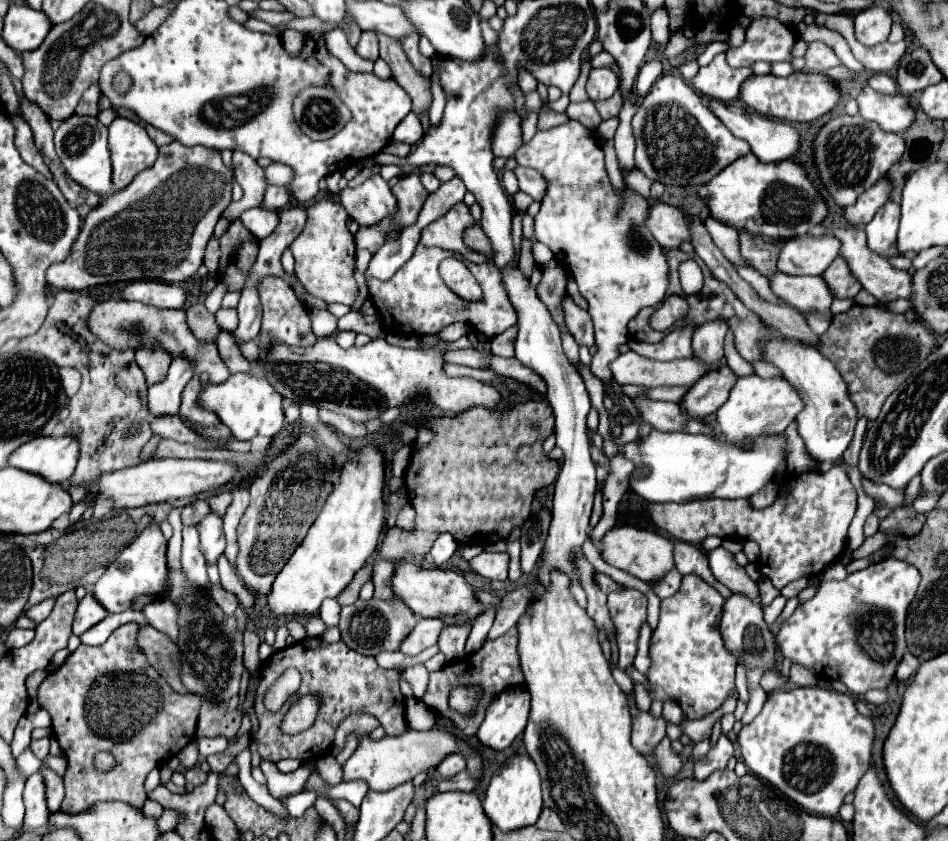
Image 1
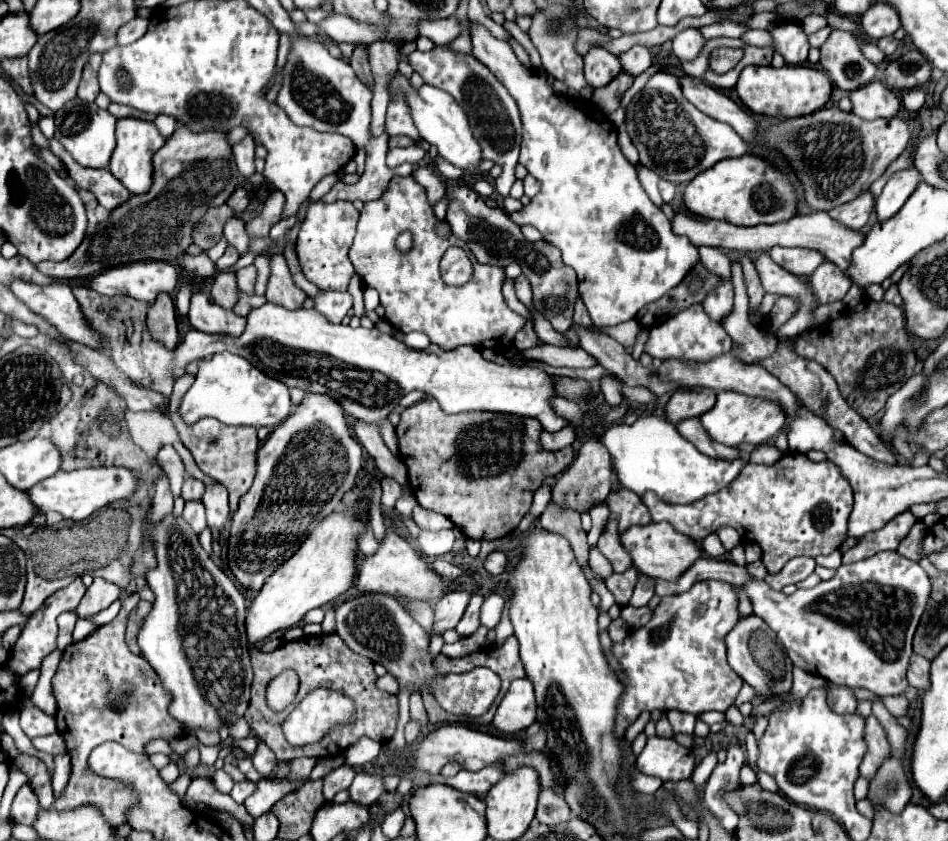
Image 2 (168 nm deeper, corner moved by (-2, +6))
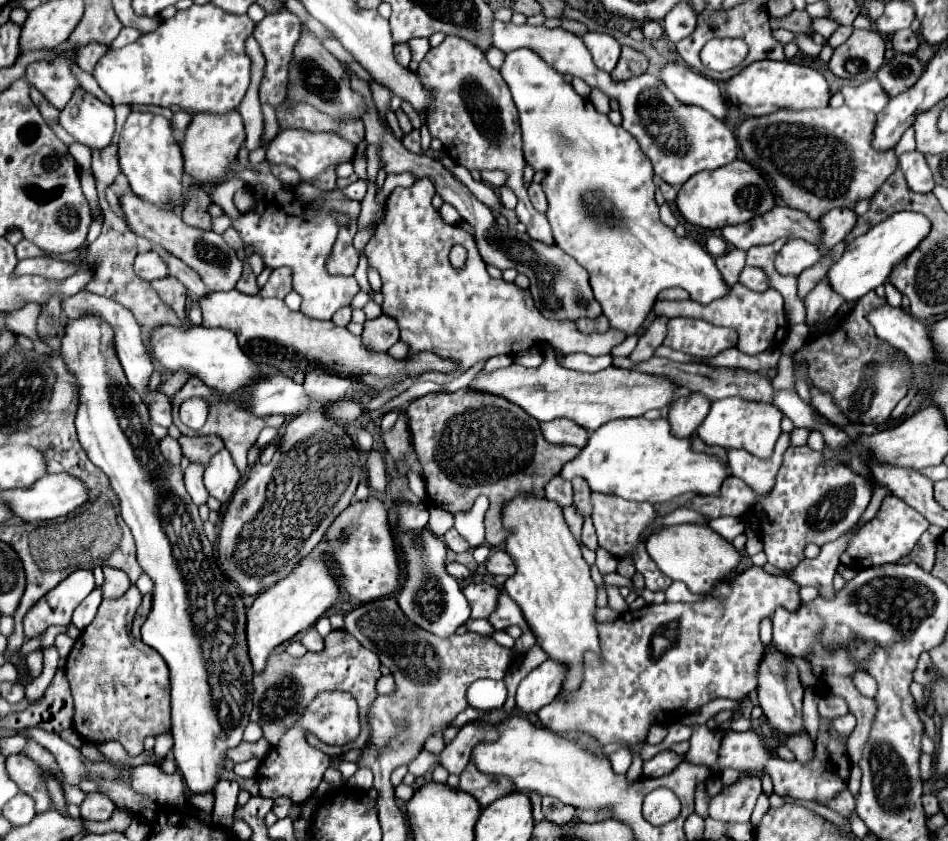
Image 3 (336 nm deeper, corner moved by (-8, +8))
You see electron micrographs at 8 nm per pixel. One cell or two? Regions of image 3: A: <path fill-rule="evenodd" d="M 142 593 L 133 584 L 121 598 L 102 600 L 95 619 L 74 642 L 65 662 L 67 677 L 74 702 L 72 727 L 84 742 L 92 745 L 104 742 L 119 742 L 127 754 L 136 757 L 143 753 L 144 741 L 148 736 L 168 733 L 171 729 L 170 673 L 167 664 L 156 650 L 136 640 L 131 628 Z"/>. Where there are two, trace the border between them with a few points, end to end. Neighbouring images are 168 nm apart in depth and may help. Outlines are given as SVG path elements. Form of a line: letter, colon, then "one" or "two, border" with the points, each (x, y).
A: one

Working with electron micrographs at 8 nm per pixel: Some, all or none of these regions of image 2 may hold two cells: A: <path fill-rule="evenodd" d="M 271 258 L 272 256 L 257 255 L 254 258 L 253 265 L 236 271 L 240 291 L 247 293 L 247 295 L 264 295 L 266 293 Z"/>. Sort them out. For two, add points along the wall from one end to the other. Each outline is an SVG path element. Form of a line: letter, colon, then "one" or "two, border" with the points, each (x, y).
A: two, border (253, 264), (254, 279), (254, 294)

